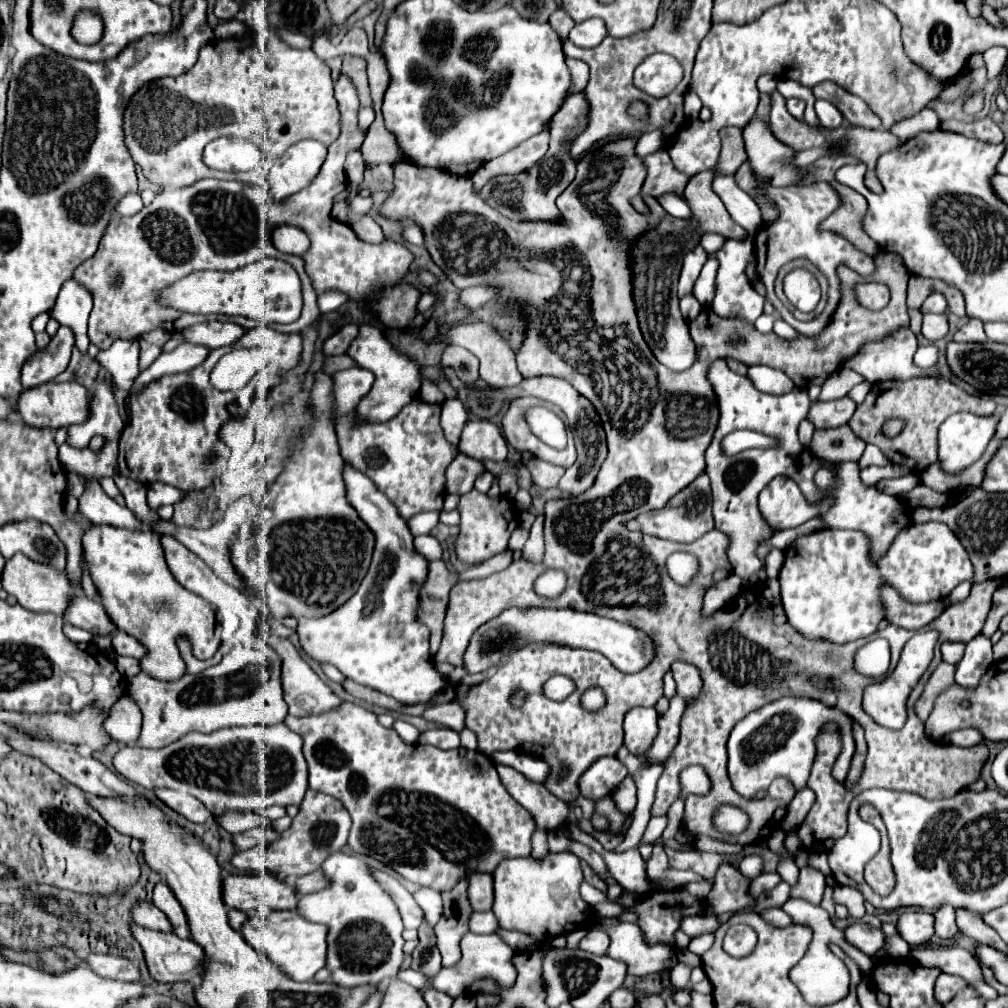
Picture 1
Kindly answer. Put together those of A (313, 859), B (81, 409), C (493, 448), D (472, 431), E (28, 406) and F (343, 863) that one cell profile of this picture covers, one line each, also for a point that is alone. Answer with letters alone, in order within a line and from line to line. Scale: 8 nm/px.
A
B E
C D
F

